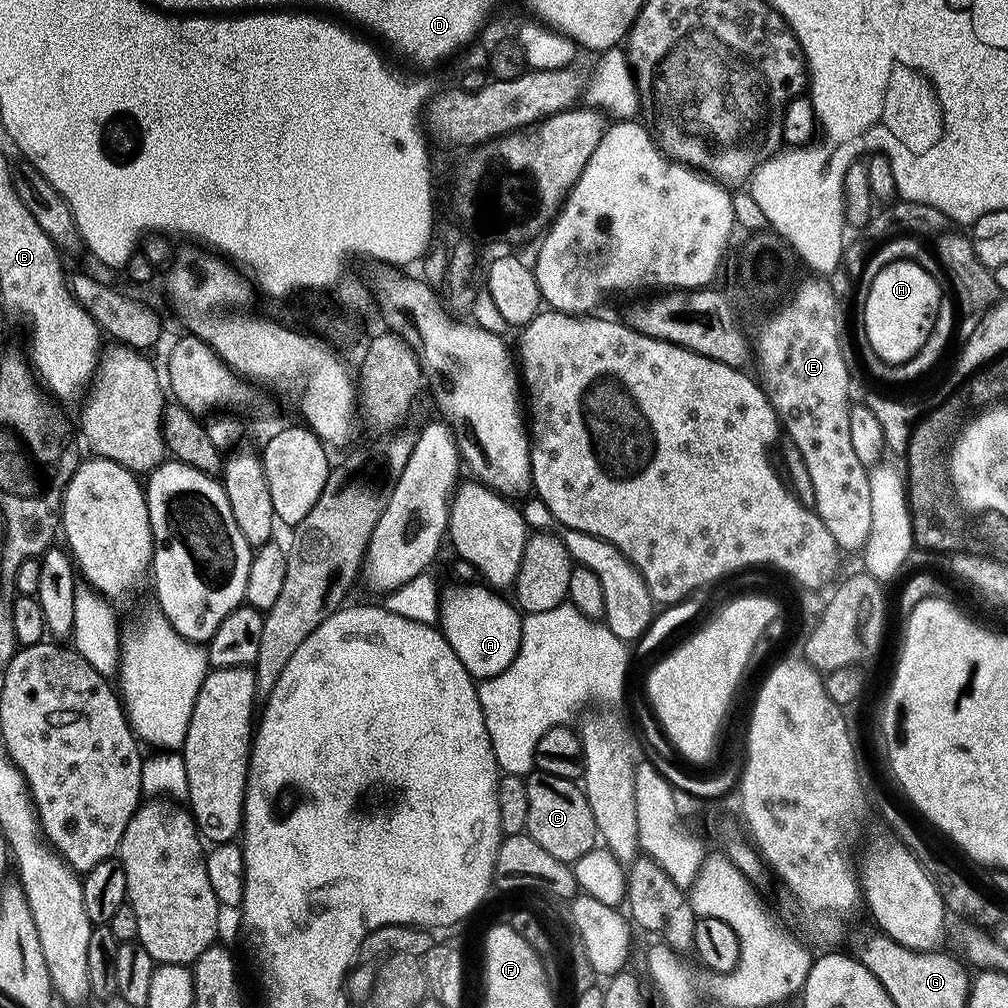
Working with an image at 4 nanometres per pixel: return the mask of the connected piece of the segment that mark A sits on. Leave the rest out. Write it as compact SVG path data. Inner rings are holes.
M483 583L450 584L439 593L438 627L450 642L454 654L458 654L462 666L466 666L473 678L505 672L520 649L521 613L511 603L508 605L499 591Z

